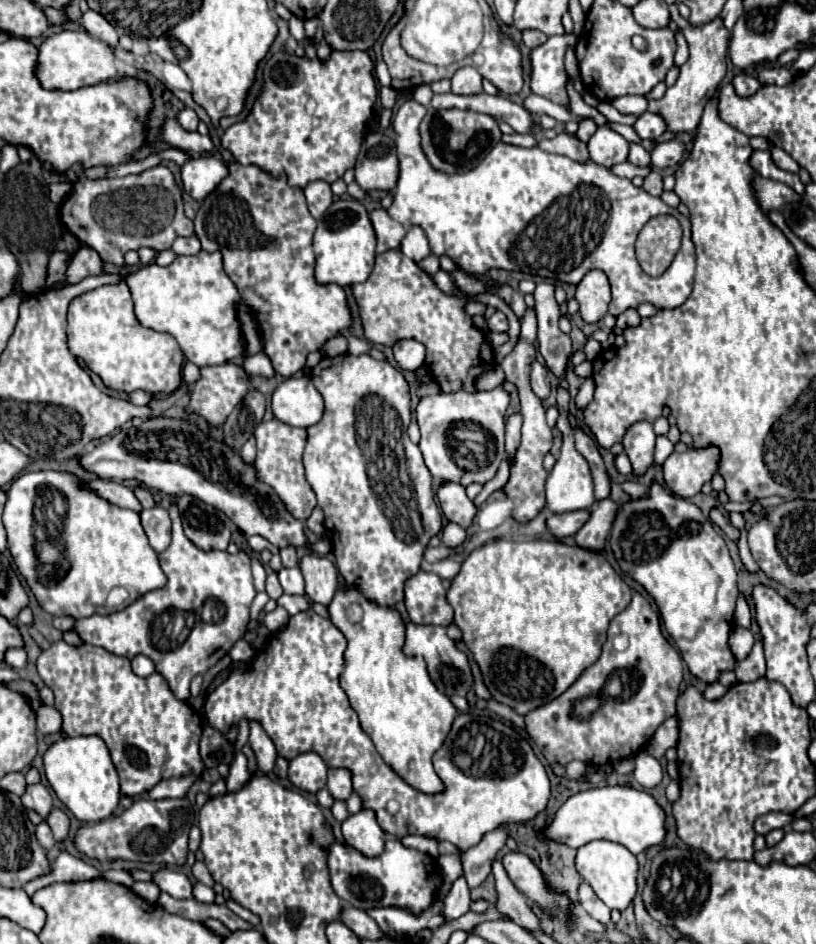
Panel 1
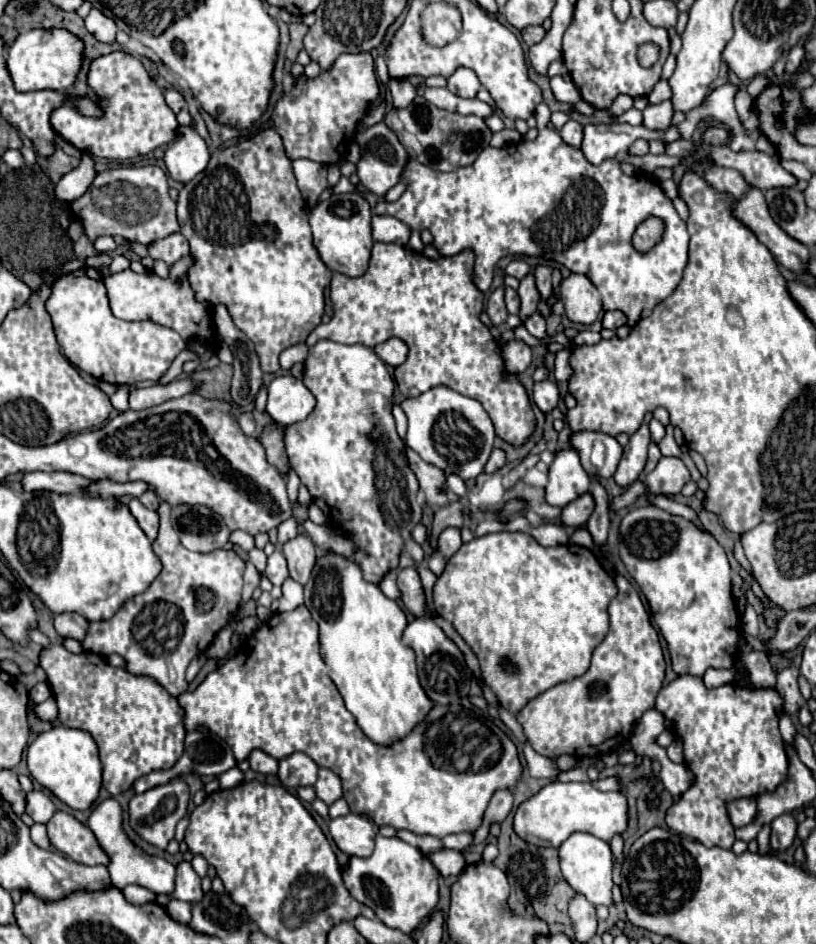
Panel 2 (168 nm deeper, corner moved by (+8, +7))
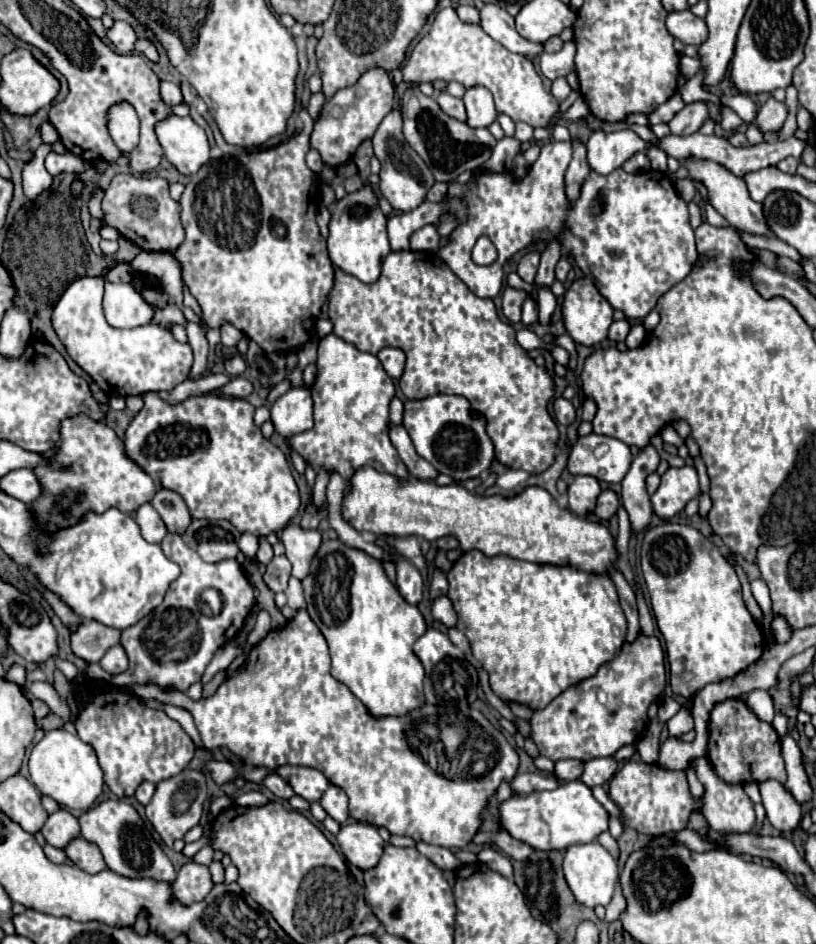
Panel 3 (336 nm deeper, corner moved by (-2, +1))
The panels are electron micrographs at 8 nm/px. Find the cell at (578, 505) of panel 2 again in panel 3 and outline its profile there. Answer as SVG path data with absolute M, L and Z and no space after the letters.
M606 489L600 493L598 497L598 505L596 505L596 515L600 519L610 519L612 515L616 515L616 509L618 509L620 501L618 501L618 495L612 491L612 489Z

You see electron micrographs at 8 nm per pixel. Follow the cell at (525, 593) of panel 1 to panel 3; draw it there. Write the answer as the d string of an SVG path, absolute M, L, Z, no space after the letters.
M474 549L452 565L446 579L450 583L448 597L458 613L456 629L468 637L474 659L488 671L490 689L504 701L516 701L534 711L544 709L564 689L592 677L624 645L626 617L610 577L588 575L572 567L538 565L508 555L486 557Z

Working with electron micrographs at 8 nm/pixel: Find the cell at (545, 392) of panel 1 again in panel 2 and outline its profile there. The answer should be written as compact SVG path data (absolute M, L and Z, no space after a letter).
M540 381L540 383L534 383L534 389L532 389L532 401L544 411L544 413L550 413L556 403L558 403L558 387L556 383L550 383L550 381Z

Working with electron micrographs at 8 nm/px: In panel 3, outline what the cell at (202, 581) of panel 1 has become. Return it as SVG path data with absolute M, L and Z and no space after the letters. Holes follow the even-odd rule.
M168 533L162 541L162 551L168 559L172 559L174 563L180 565L182 573L180 577L170 585L164 601L150 613L146 615L142 621L138 621L136 625L128 627L122 631L122 645L130 657L130 669L122 675L116 675L114 677L114 685L116 687L124 687L124 685L144 685L148 681L152 683L158 683L160 687L164 685L172 685L176 687L178 691L186 691L192 683L200 681L206 665L212 661L214 653L224 645L228 643L232 637L236 637L236 633L242 629L244 625L244 619L248 617L250 609L254 607L254 593L252 593L252 585L248 583L242 567L236 563L236 559L226 559L226 561L218 561L218 563L204 563L200 559L200 555L190 549L180 535L174 535L174 533ZM206 589L216 589L220 593L220 599L222 599L222 611L218 615L204 615L202 609L200 609L200 595L202 591Z

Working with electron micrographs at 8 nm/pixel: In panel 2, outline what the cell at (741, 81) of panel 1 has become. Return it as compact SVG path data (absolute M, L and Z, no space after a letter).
M744 85L738 87L736 97L734 97L734 103L736 103L736 111L738 111L740 121L746 121L746 119L750 117L750 113L752 113L752 103L754 103L754 99L750 97L750 93L746 91Z

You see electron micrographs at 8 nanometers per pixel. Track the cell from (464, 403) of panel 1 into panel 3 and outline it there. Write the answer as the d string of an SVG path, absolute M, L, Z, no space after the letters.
M432 395L420 401L404 401L404 419L402 427L412 437L412 443L416 447L416 453L424 457L428 463L434 465L438 473L450 475L454 481L466 481L478 477L482 471L486 471L494 459L494 445L490 437L486 435L484 419L470 417L470 403L464 397L458 395Z

